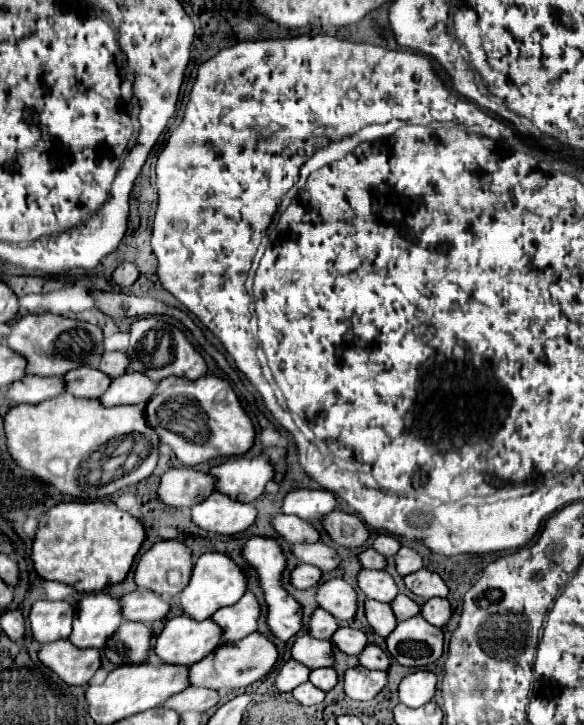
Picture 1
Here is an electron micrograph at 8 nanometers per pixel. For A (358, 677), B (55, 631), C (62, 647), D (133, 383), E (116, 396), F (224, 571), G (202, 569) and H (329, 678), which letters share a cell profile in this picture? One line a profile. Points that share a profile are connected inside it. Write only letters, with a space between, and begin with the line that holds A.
A
B
C
D E
F G
H

